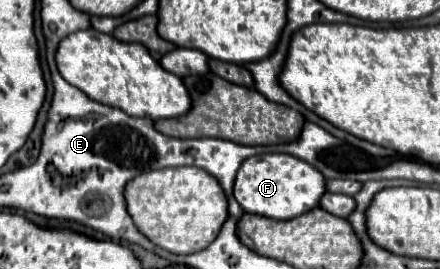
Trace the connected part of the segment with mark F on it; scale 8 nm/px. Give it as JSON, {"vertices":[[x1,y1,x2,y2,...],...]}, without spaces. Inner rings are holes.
{"vertices":[[265,153,245,159,233,183,233,195,245,213,255,213,271,219,293,219,317,207,317,199,325,193,325,177,309,167,309,163,285,155]]}

